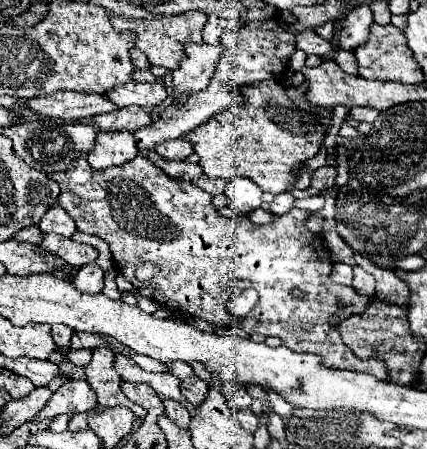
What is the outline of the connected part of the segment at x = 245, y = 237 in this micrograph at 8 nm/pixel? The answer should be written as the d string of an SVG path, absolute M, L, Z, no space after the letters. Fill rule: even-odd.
M138 155L124 167L110 169L92 169L86 157L74 161L74 165L64 173L54 173L54 181L60 185L58 203L68 211L68 215L76 221L78 231L102 237L110 245L110 253L118 271L134 285L134 289L152 289L152 299L162 307L188 313L192 317L200 317L208 323L220 323L220 313L226 313L224 297L228 291L236 287L252 287L260 293L256 307L242 317L242 329L249 335L258 333L263 336L277 336L282 339L282 345L294 351L316 353L322 357L322 363L330 369L358 369L362 373L370 373L380 381L388 381L386 363L378 357L358 359L342 341L338 331L334 331L332 321L338 319L344 307L352 307L352 313L362 313L370 299L358 295L354 287L336 285L330 281L332 261L330 253L324 245L322 235L312 233L306 227L306 219L312 215L304 209L292 209L282 217L274 217L266 225L254 225L248 217L222 217L214 205L212 197L198 189L190 181L180 181L168 177L160 167L156 167L146 157ZM140 263L156 263L160 265L160 273L150 281L138 281L134 277L134 269Z

